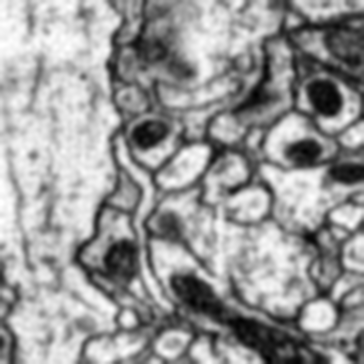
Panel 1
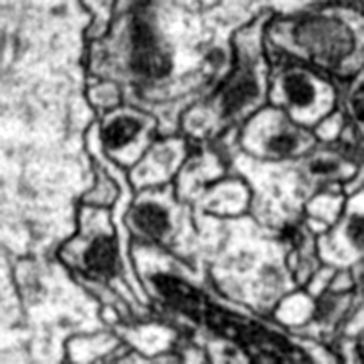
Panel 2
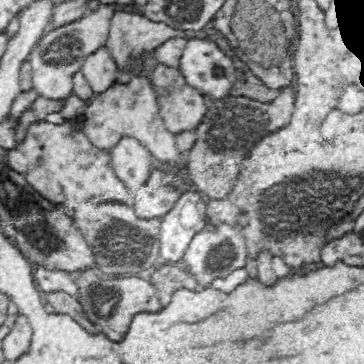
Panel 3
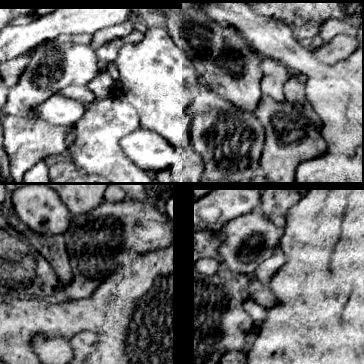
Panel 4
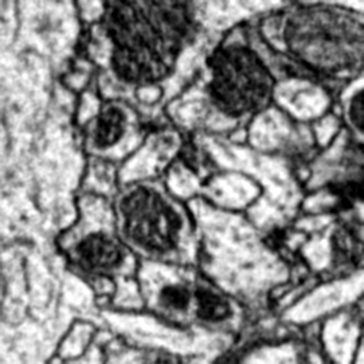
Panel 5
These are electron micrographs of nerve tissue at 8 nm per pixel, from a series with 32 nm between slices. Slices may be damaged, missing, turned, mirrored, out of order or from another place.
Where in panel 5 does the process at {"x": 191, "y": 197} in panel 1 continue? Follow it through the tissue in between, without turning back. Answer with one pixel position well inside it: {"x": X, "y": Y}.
{"x": 153, "y": 225}

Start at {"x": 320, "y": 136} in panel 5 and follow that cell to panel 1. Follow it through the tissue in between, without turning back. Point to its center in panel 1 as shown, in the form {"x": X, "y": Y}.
{"x": 356, "y": 137}

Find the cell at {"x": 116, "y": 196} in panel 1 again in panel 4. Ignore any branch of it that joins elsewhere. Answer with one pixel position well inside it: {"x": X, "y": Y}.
{"x": 274, "y": 200}

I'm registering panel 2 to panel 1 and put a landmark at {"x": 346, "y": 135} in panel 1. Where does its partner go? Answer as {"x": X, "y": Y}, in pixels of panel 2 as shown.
{"x": 321, "y": 127}

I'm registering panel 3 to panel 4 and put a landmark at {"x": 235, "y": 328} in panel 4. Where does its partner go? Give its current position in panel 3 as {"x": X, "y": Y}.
{"x": 300, "y": 252}

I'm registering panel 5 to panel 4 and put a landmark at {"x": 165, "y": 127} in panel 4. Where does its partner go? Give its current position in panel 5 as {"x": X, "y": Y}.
{"x": 219, "y": 218}

